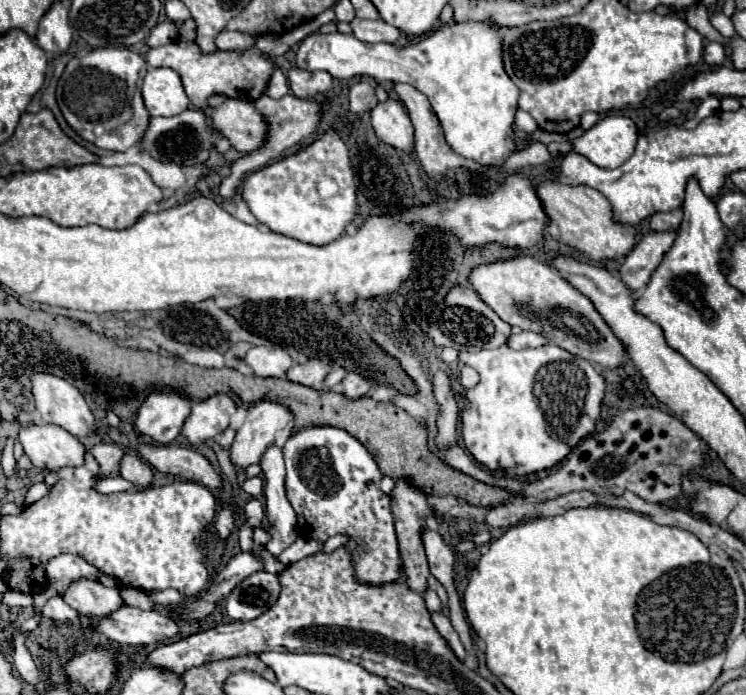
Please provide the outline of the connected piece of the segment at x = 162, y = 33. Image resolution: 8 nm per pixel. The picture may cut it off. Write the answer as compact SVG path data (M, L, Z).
M160 22L154 26L154 30L148 36L148 46L162 46L162 44L170 44L176 40L176 26L172 22Z

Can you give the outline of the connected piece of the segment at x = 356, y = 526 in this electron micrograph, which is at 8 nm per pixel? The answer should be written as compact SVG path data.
M310 426L288 438L284 444L286 462L286 498L298 516L298 532L304 538L326 542L336 534L346 534L346 552L354 562L354 576L368 586L384 586L400 580L400 554L390 512L390 496L380 490L382 474L370 452L346 430L332 426Z

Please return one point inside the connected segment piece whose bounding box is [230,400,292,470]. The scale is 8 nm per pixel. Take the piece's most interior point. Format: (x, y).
(264, 419)

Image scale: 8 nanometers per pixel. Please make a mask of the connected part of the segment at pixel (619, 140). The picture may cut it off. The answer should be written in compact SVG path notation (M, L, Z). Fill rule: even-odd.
M606 116L582 136L572 140L572 150L600 168L618 168L634 152L636 124L626 116Z

